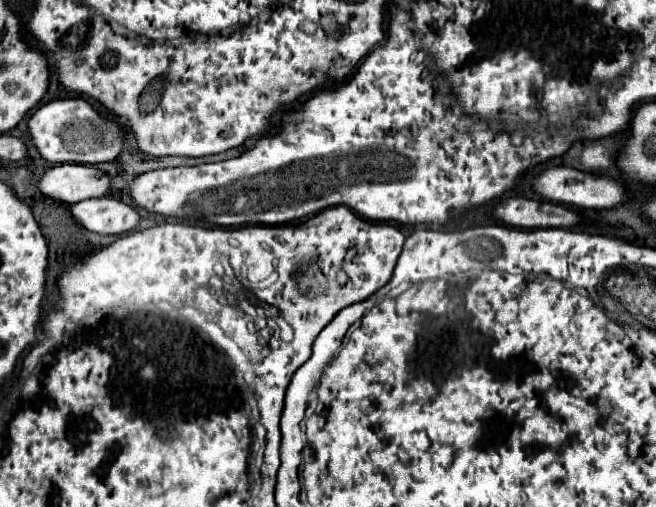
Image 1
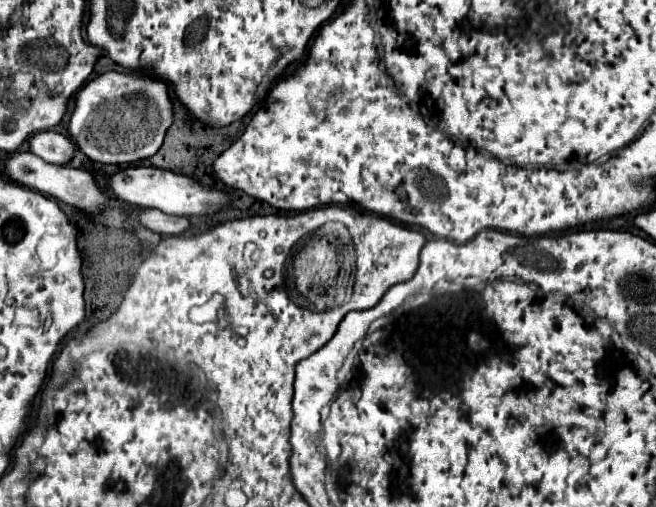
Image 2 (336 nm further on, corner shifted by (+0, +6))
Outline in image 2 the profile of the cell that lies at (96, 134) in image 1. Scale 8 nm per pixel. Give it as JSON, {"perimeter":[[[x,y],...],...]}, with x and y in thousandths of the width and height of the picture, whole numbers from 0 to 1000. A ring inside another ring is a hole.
{"perimeter":[[[165,140],[140,160],[134,160],[116,187],[113,187],[113,211],[110,223],[104,227],[104,262],[116,290],[140,318],[149,321],[171,321],[171,325],[186,325],[186,321],[204,321],[213,314],[232,310],[247,278],[253,254],[262,247],[262,203],[256,187],[256,172],[250,160],[235,156],[235,152],[220,152],[220,144],[180,144],[180,140]]]}

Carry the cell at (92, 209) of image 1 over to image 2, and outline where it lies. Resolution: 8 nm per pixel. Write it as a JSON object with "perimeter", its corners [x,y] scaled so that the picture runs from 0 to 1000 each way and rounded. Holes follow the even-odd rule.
{"perimeter":[[[210,412],[207,432],[216,448],[238,456],[244,464],[274,464],[290,444],[287,428],[256,424],[256,420],[247,420],[241,412]]]}

